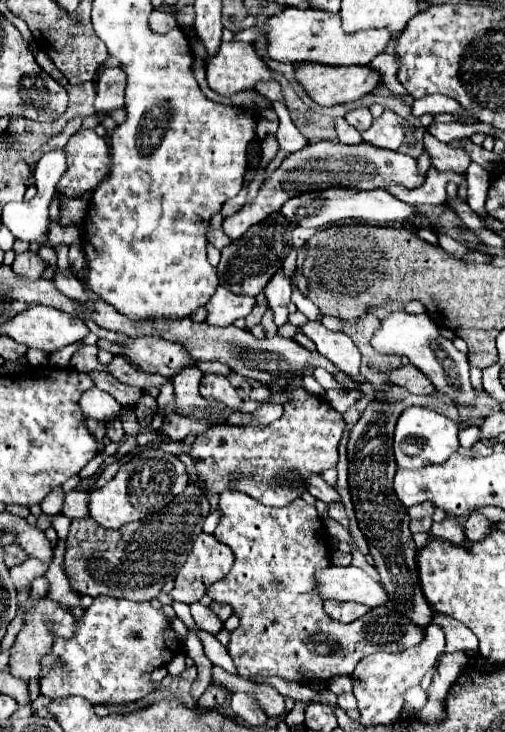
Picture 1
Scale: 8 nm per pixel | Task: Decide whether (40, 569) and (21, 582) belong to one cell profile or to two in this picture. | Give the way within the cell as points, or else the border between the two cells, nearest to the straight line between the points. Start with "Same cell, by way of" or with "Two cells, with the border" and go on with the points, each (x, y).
Same cell, by way of (27, 572)

